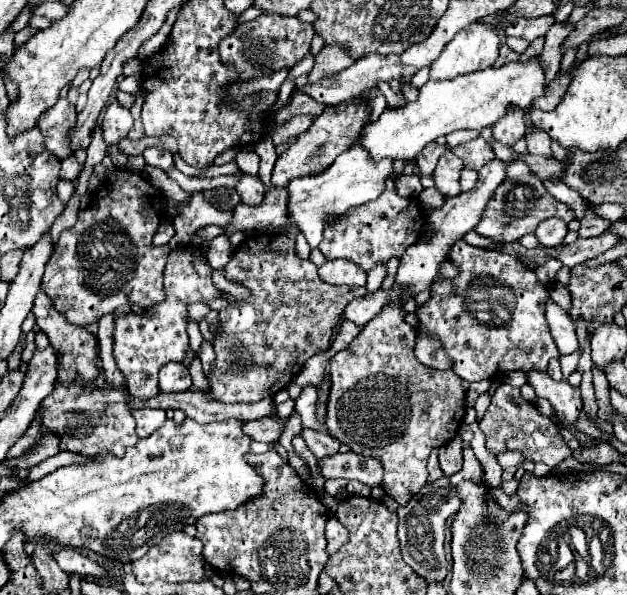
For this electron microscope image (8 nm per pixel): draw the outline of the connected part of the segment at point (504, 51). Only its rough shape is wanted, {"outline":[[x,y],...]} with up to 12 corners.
{"outline":[[508,45],[500,47],[500,55],[494,65],[512,63],[520,59],[520,53],[508,49]]}

